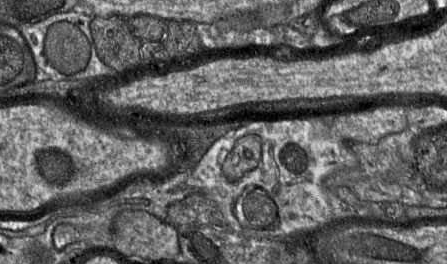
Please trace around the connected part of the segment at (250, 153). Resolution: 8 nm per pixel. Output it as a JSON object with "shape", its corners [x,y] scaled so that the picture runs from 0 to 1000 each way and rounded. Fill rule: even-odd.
{"shape":[[[553,508],[532,527],[497,621],[497,648],[515,686],[535,682],[573,636],[586,591],[586,545],[577,511]]]}

